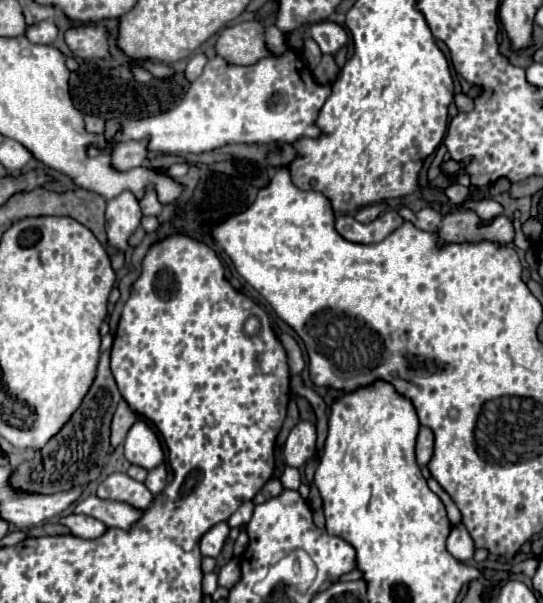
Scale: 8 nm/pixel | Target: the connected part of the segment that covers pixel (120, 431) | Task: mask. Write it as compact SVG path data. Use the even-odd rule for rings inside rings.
M121 401L117 405L117 411L111 421L111 449L115 449L119 443L123 443L127 431L133 427L135 421L137 421L137 415L129 409L129 405L125 401Z

